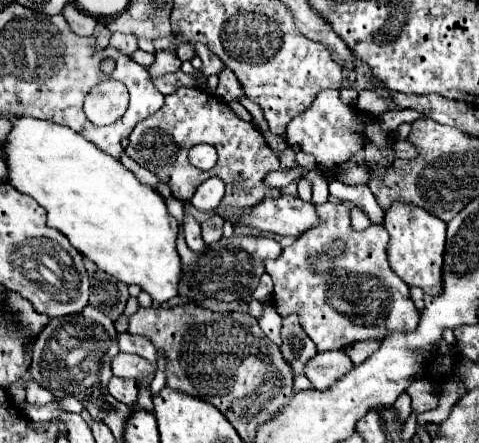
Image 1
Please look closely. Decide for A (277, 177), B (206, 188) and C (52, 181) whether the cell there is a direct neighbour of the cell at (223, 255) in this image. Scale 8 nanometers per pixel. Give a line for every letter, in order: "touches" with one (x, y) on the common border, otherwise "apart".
A: apart
B: apart
C: touches (180, 262)

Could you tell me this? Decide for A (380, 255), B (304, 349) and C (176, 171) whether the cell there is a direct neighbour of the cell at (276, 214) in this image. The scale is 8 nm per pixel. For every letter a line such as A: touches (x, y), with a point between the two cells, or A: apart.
A: touches (312, 226)
B: apart
C: touches (258, 202)

